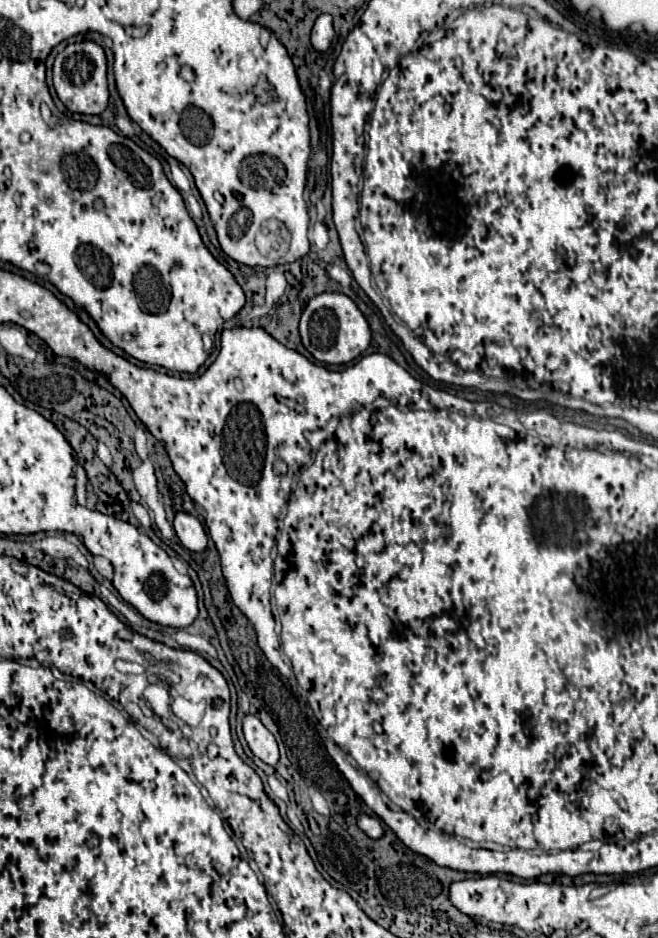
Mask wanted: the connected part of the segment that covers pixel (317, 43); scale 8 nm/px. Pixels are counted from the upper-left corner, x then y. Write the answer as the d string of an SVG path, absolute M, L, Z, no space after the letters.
M319 15L315 25L313 25L313 31L311 31L311 45L317 51L327 51L327 47L331 45L334 36L332 16Z

